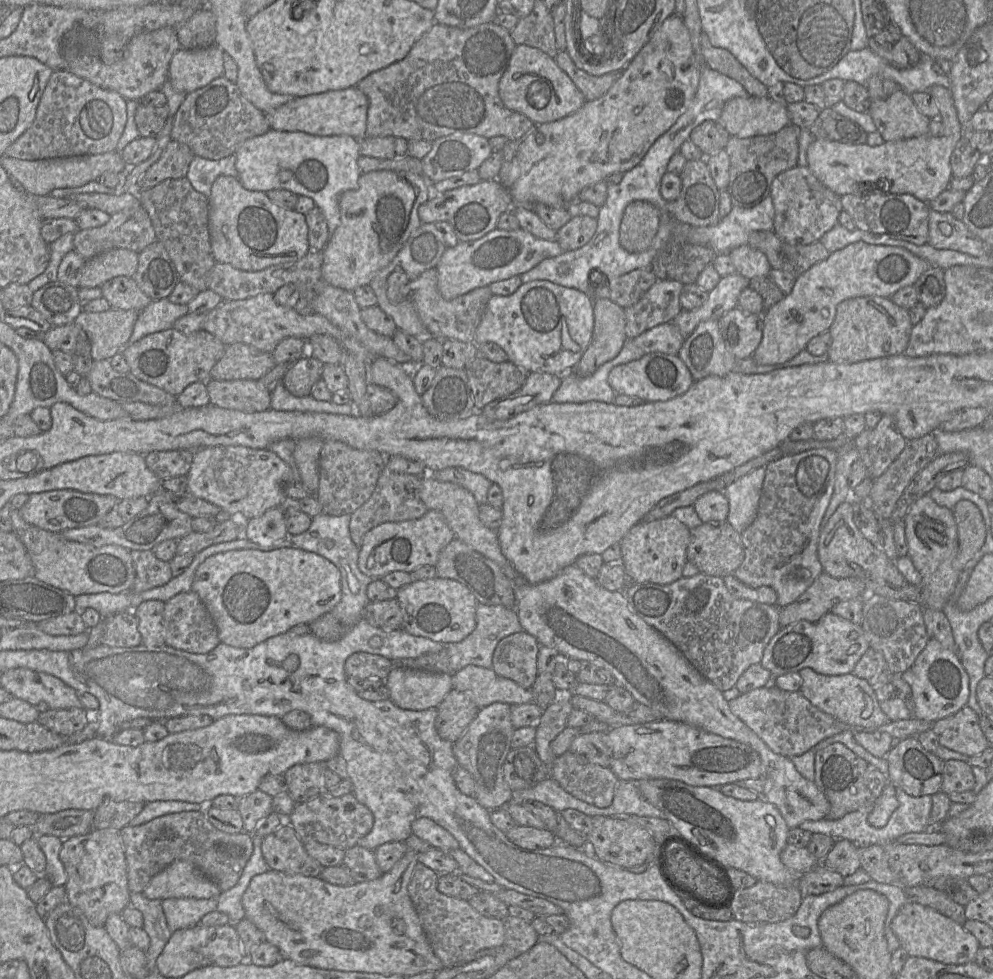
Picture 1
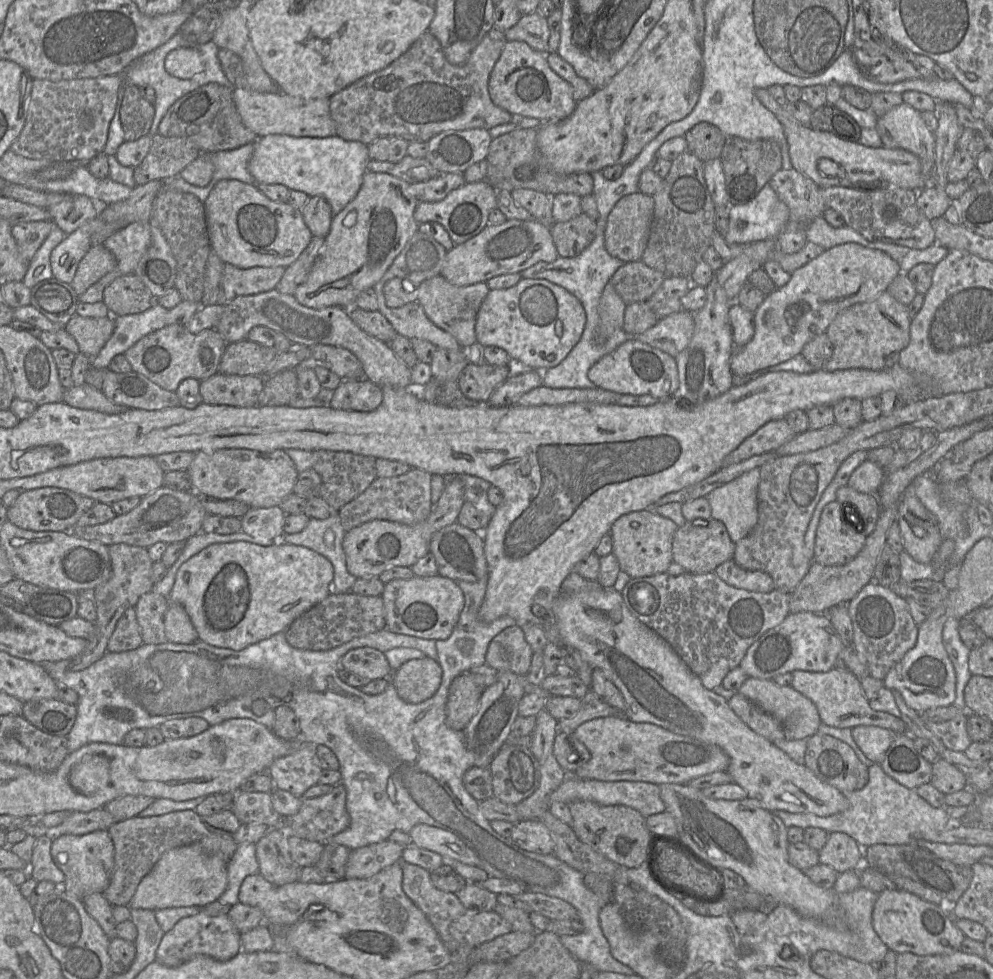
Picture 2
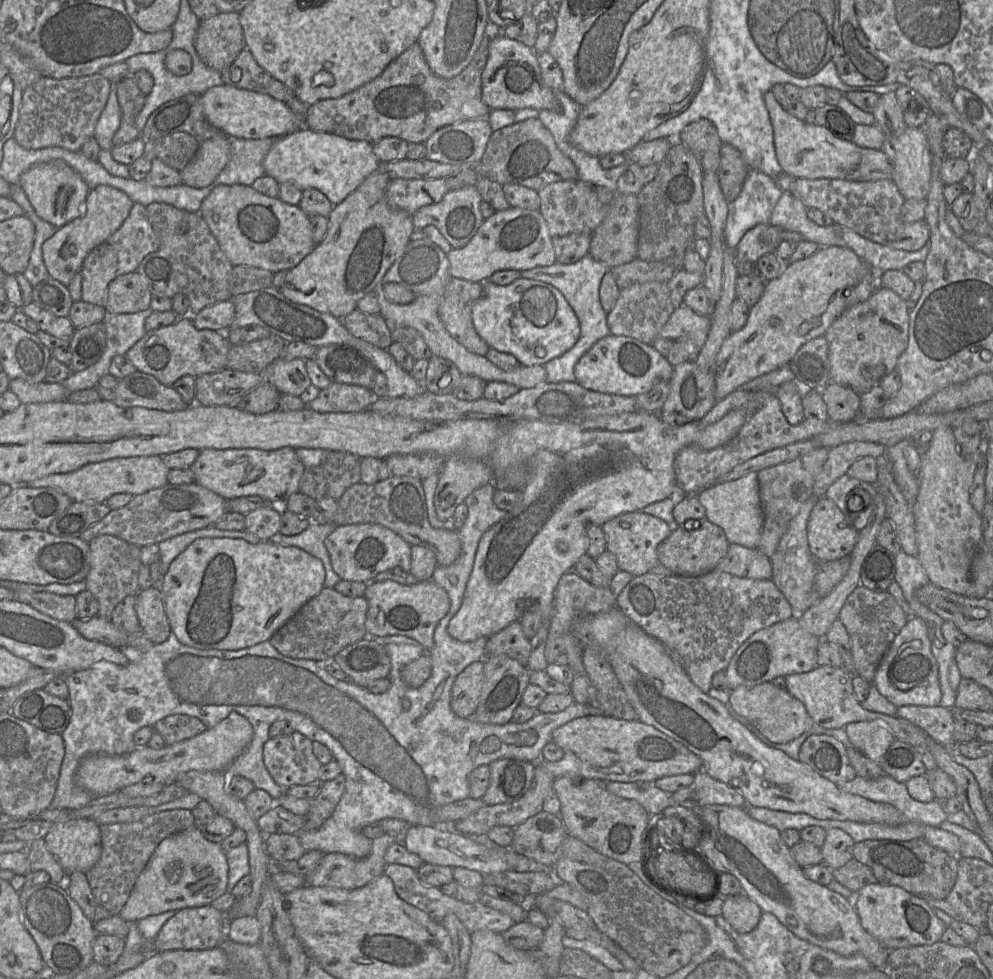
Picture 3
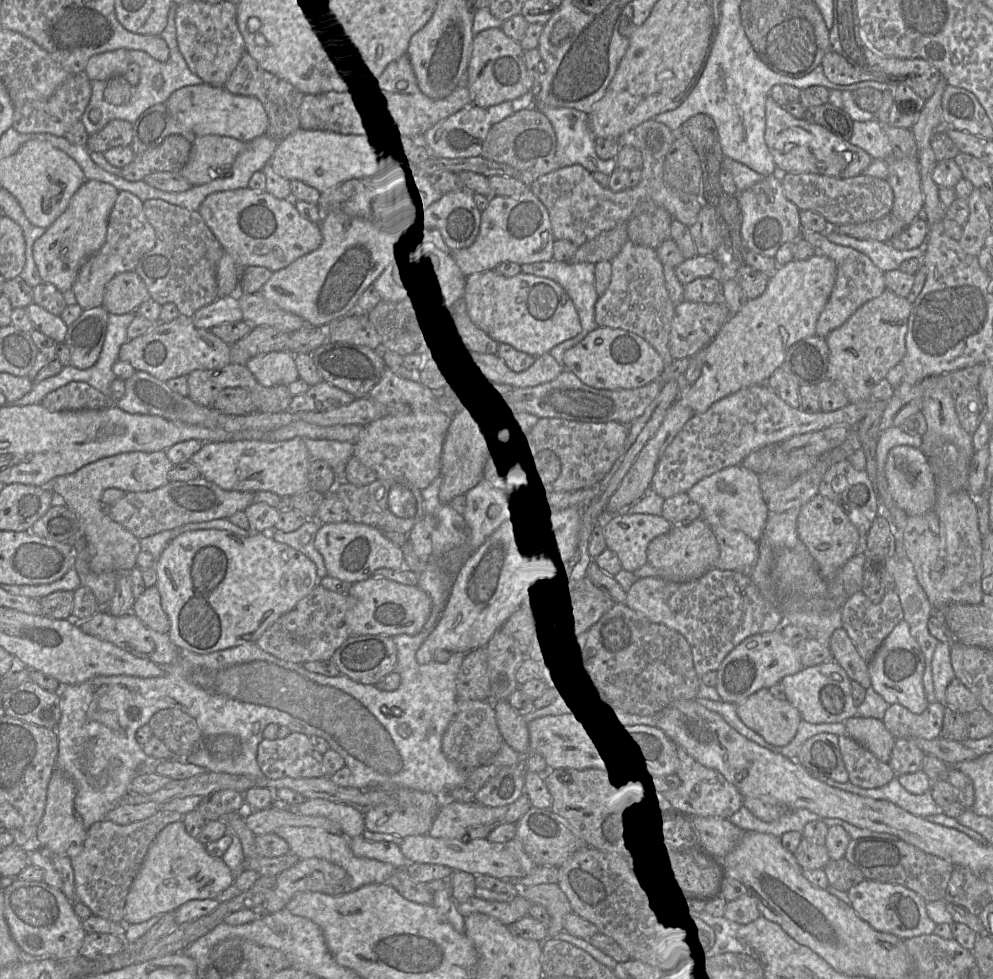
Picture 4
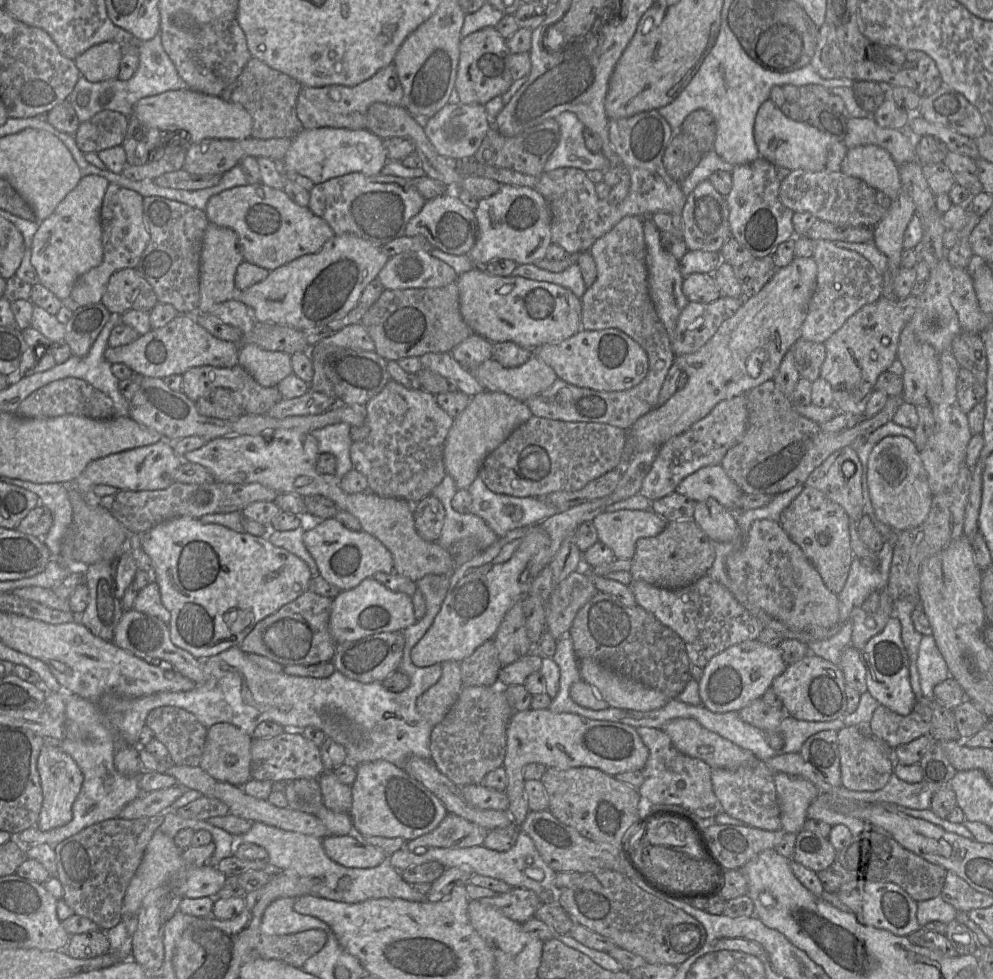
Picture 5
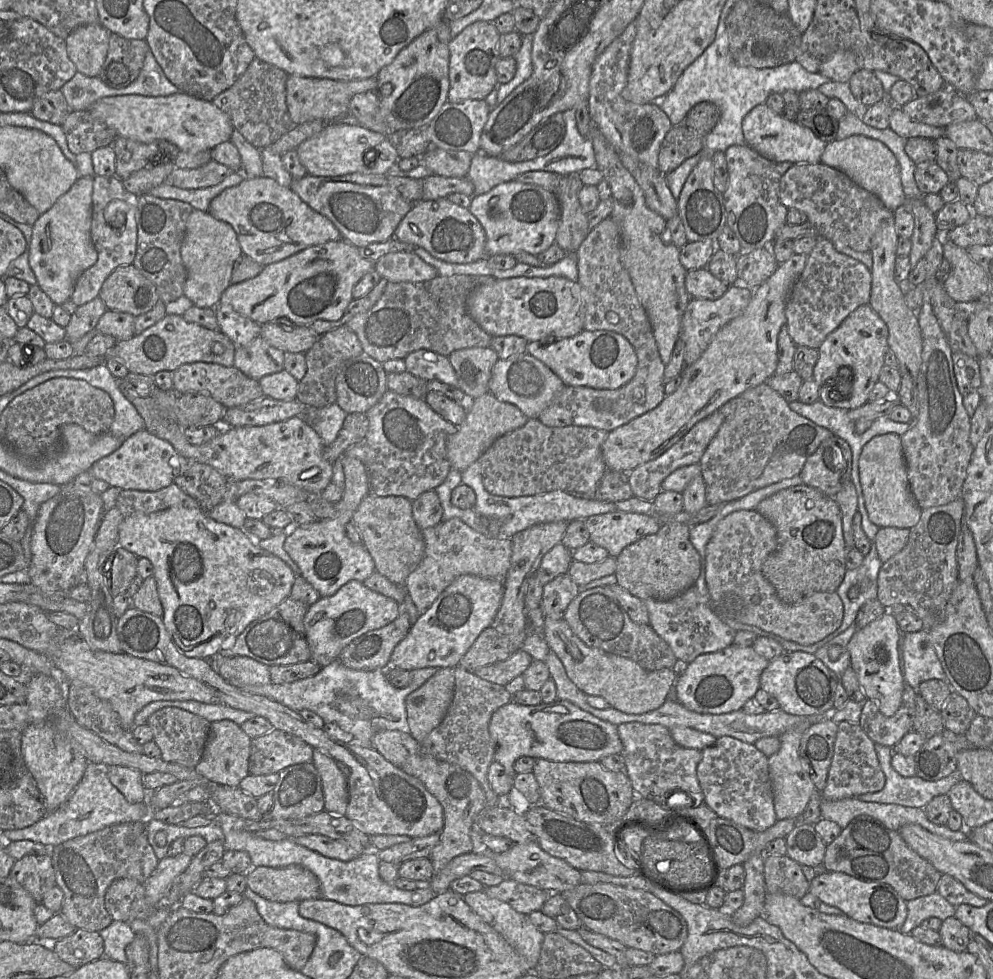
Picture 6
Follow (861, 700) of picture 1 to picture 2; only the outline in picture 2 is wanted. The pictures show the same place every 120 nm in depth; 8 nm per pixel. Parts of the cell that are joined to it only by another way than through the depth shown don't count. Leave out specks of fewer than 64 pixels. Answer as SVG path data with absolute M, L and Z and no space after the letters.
M837 668L827 672L795 670L792 672L791 686L815 704L823 724L838 729L877 726L891 731L894 735L906 733L906 725L901 718L887 712L874 711L869 706L860 679L852 673Z

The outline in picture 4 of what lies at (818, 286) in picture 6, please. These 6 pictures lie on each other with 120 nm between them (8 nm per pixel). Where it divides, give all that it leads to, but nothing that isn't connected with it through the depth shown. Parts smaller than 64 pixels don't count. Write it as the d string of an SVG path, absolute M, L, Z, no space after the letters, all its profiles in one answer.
M801 231L800 237L814 248L815 254L832 259L836 265L836 281L830 297L818 317L816 335L827 335L842 326L862 305L879 297L885 290L884 273L879 270L871 259L853 248L841 246L829 241L825 233Z

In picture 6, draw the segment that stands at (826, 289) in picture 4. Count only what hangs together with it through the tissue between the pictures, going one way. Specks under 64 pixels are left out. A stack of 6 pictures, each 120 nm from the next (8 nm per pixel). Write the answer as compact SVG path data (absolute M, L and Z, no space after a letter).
M794 253L789 260L779 264L774 274L753 290L751 301L745 310L720 328L697 361L685 366L680 386L673 393L666 395L656 408L608 432L601 449L608 470L629 473L635 467L657 458L678 442L697 422L745 390L765 383L775 375L778 364L778 334L781 327L786 324L786 302L793 284L806 266L807 257L805 254Z

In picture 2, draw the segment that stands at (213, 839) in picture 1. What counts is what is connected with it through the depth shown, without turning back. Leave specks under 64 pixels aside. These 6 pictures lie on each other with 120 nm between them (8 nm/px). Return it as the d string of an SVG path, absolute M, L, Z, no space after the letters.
M195 810L149 817L137 815L114 823L107 831L114 845L114 867L109 885L102 895L112 906L127 905L142 878L151 871L162 854L172 848L197 843L205 851L221 857L227 863L238 846L232 836L210 832Z

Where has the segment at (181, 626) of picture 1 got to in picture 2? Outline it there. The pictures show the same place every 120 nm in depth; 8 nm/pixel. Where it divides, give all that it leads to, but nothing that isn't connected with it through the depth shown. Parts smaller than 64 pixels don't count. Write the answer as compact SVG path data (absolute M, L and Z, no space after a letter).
M169 602L164 615L165 636L169 642L192 644L198 641L198 634L184 607Z

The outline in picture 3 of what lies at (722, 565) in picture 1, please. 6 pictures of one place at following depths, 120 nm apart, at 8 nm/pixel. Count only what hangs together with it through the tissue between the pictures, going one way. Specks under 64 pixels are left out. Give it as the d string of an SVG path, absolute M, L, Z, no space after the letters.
M706 518L688 519L680 527L672 527L670 535L659 544L657 554L659 563L668 568L673 575L696 577L714 570L726 556L729 545L724 531L716 524Z

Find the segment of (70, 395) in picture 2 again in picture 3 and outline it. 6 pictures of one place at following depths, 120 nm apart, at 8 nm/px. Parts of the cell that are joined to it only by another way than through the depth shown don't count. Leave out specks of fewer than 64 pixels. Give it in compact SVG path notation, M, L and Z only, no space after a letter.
M22 378L10 380L8 390L13 392L21 403L63 401L70 393L61 383L30 383Z

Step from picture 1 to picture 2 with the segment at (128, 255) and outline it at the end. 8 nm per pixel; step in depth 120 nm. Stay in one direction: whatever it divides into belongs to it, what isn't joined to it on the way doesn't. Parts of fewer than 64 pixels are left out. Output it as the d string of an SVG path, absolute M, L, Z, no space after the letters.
M95 244L89 248L78 264L73 281L70 283L80 296L117 266L115 256L103 244Z

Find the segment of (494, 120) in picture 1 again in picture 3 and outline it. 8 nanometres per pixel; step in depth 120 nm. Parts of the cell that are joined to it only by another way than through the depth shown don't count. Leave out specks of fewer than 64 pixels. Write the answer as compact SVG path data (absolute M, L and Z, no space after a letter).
M484 37L467 67L450 79L435 75L421 46L414 43L367 84L342 97L308 106L304 128L371 144L389 136L414 144L425 143L442 127L464 120L488 119L491 109L482 101L481 76L488 59L489 40Z

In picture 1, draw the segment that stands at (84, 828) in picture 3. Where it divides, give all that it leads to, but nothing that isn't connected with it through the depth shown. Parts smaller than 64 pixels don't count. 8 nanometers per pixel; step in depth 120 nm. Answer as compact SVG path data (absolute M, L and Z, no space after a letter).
M98 829L87 834L69 837L63 840L59 853L67 881L65 884L66 901L81 910L89 922L103 926L110 914L120 914L129 906L127 863L123 841L119 830Z

